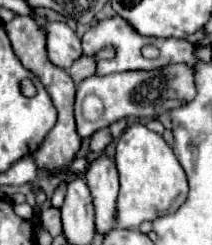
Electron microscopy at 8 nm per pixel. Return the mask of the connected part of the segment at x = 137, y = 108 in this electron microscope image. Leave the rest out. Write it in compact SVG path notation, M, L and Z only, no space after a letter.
M167 64L167 68L155 68L155 70L135 70L135 72L121 72L121 74L109 74L109 76L91 76L83 80L77 86L77 100L75 106L81 104L81 100L87 94L97 94L103 104L105 112L99 122L77 122L77 132L81 138L93 136L97 130L111 126L113 122L125 118L125 116L139 116L139 118L157 118L159 114L179 108L195 98L195 70L187 64Z

